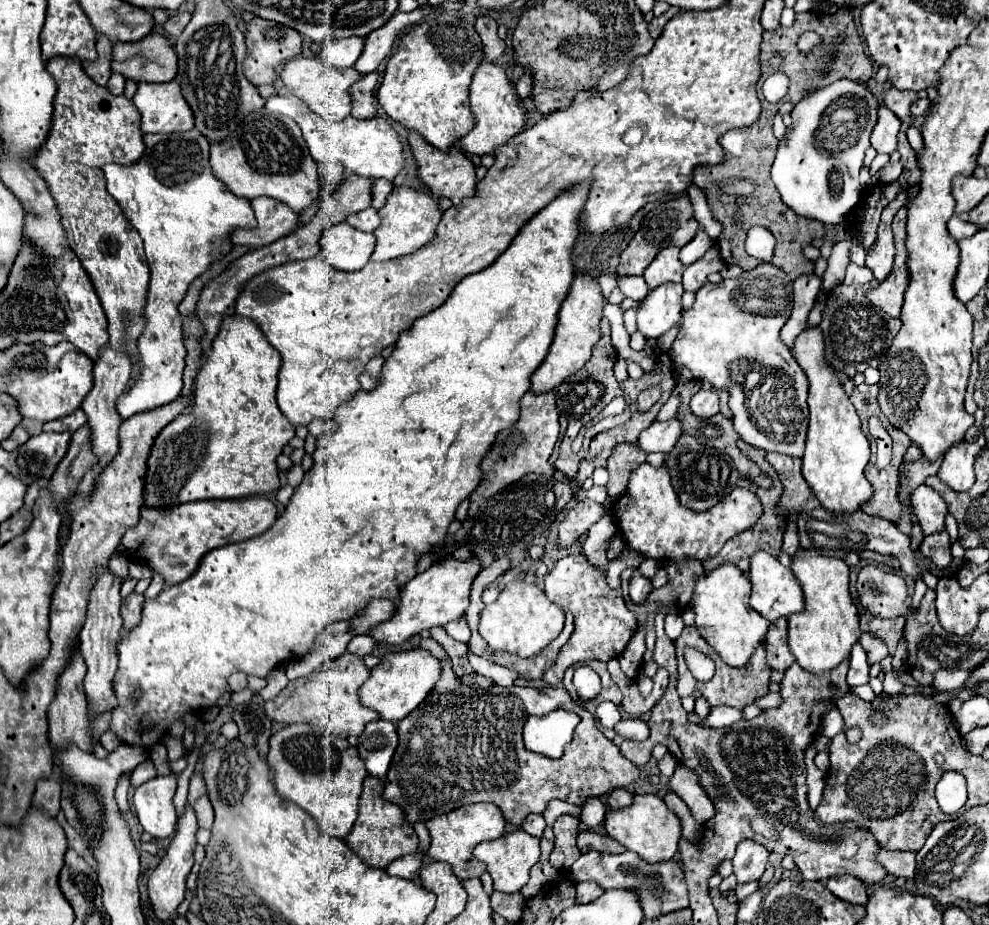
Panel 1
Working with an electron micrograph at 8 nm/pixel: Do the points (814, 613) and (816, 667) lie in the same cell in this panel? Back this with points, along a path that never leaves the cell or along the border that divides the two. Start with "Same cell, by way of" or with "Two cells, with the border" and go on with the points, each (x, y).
Same cell, by way of (818, 640)

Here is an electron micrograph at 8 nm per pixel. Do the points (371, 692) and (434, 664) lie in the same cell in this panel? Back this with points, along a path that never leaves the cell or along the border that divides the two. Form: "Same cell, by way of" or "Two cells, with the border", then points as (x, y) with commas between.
Same cell, by way of (374, 692), (414, 680)

